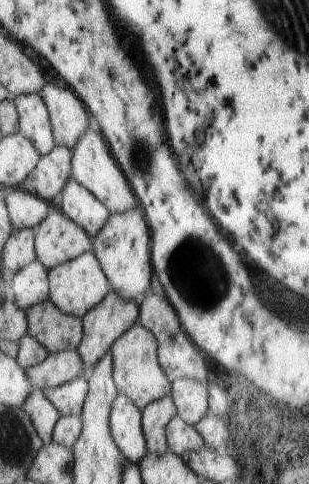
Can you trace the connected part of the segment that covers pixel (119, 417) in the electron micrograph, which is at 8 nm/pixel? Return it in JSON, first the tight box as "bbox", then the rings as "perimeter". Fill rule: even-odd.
{"bbox":[112,394,150,465],"perimeter":[[[122,394],[113,407],[112,425],[127,463],[141,465],[150,453],[144,425],[144,409],[129,395]]]}

